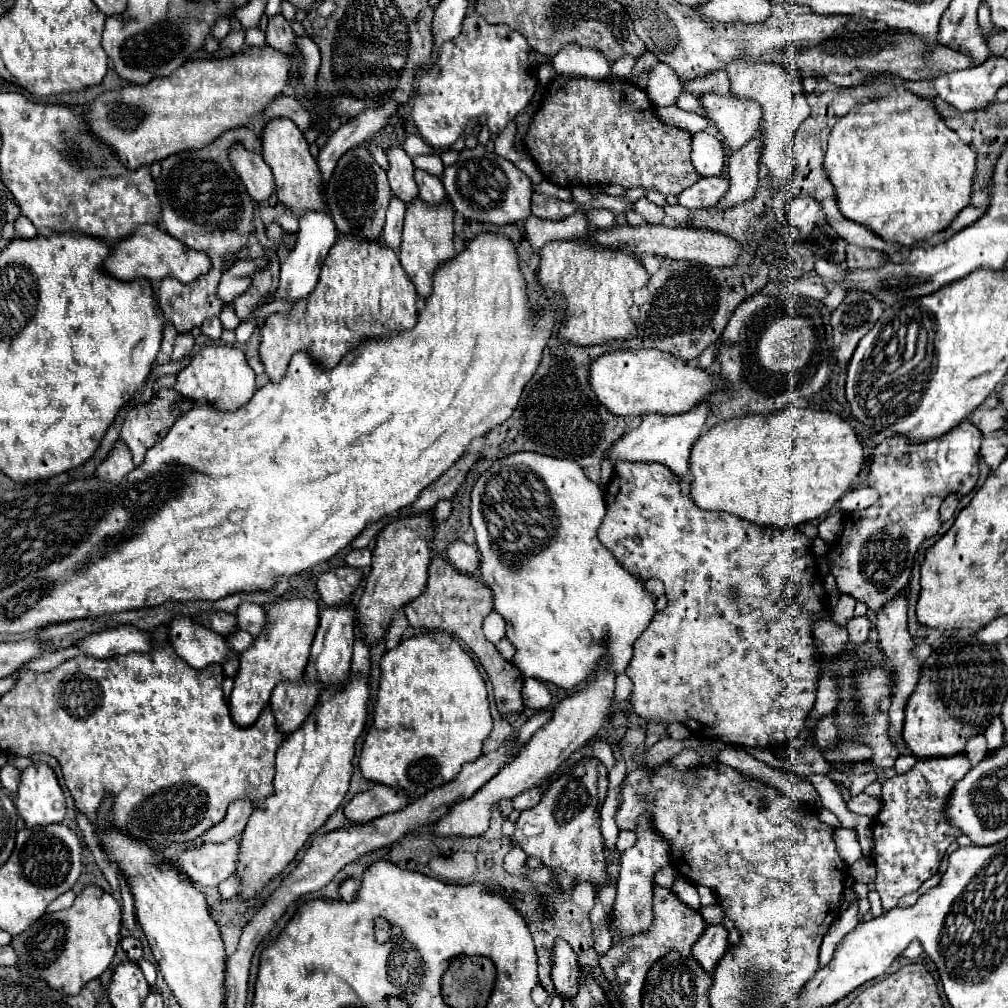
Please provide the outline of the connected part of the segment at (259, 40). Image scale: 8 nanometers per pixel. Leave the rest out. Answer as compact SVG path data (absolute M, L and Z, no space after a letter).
M260 26L248 28L248 30L244 30L244 32L246 32L246 44L248 44L248 46L264 46L264 44L266 44L264 30L262 30Z

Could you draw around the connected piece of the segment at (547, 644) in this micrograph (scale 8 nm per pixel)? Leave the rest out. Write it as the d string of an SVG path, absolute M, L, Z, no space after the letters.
M516 452L510 456L504 456L502 460L496 460L482 476L476 480L474 490L472 490L472 506L470 506L470 518L472 518L472 528L476 532L476 544L480 550L480 570L486 586L494 592L494 610L506 620L506 638L516 646L514 654L514 666L520 668L522 676L526 678L536 678L536 680L546 680L562 688L574 688L576 684L584 682L588 676L594 674L594 666L600 656L610 656L612 658L612 668L616 672L622 672L630 658L632 658L632 644L636 638L648 628L656 608L654 608L654 596L648 594L642 588L642 580L626 572L612 552L598 540L598 528L602 524L602 518L606 514L606 502L604 494L600 492L598 484L594 484L590 478L586 478L584 470L574 464L574 460L562 460L554 456L544 456L536 452Z

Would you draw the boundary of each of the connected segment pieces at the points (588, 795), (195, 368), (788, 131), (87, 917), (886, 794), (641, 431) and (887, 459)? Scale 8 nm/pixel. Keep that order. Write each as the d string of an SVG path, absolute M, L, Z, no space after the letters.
M582 758L584 776L576 778L572 772L556 778L544 792L540 804L520 812L512 840L524 848L528 856L536 856L544 866L562 866L574 880L588 880L592 884L608 884L604 840L600 836L600 806L608 792L608 770L596 758Z
M206 344L192 358L192 362L178 372L178 382L174 384L174 390L190 400L210 400L218 408L236 410L236 408L244 406L256 390L254 370L250 368L242 350L228 346L228 344L220 344L220 346Z
M742 56L732 60L728 66L728 76L730 76L730 92L736 96L744 96L750 100L756 100L762 104L762 136L764 136L764 150L760 164L768 170L772 176L774 186L782 188L792 172L794 172L794 158L790 156L790 146L792 146L792 136L796 134L798 126L802 124L804 118L810 116L810 106L806 102L806 96L802 92L802 82L798 76L790 76L782 64L774 64L768 60L756 60L756 62L746 62Z
M86 884L68 910L44 914L26 932L12 936L10 944L18 954L18 968L24 974L44 978L52 988L64 988L66 994L78 994L110 966L120 942L120 930L122 910L114 896L96 884Z
M966 754L944 756L942 760L918 760L912 770L908 770L906 774L896 774L882 784L882 810L874 822L874 842L876 844L874 844L872 860L878 870L874 884L876 884L876 892L882 898L884 912L894 908L904 894L916 892L924 880L928 880L930 876L936 874L940 868L940 862L946 854L946 848L962 834L958 828L954 828L946 822L946 818L942 816L942 810L944 810L944 802L946 802L950 790L968 770L970 770L970 760Z
M702 400L690 412L682 412L682 414L674 414L674 416L662 416L662 414L642 416L640 426L626 432L618 442L614 442L614 446L610 450L612 462L616 462L616 460L660 462L660 464L666 464L678 476L684 476L688 472L688 464L690 464L690 448L692 448L694 440L700 436L704 420L710 414L710 408L712 408L712 404L708 400Z
M964 420L962 424L958 424L958 428L954 428L946 436L940 436L938 440L910 446L910 444L906 444L906 438L892 436L892 438L884 438L874 448L872 466L868 472L868 486L878 490L880 498L876 504L872 504L866 510L846 514L844 530L842 530L840 538L836 540L836 544L832 544L828 550L830 574L836 578L838 590L842 594L850 594L856 600L868 604L868 608L872 608L874 612L878 612L878 608L882 608L884 602L888 602L892 596L896 596L898 592L902 592L908 586L912 566L914 566L914 556L916 556L920 544L924 540L928 540L930 536L936 536L942 526L940 512L938 512L942 500L950 492L966 494L976 486L978 470L980 470L982 440L984 440L984 436L978 430L978 426L974 426L970 420Z

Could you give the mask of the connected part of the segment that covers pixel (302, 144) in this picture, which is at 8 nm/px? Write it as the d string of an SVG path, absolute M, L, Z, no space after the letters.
M272 118L264 126L260 140L262 140L262 158L272 168L276 196L280 198L280 202L290 206L296 212L296 216L302 216L302 212L308 210L326 210L324 194L320 190L322 186L320 170L308 150L308 142L300 132L300 128L288 118Z

